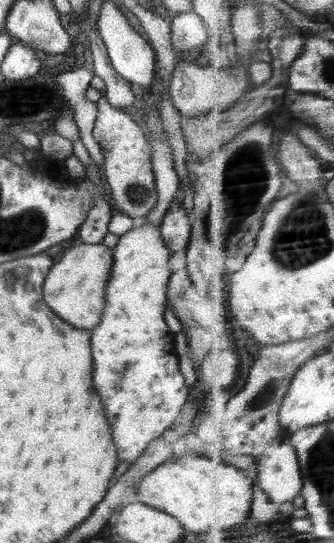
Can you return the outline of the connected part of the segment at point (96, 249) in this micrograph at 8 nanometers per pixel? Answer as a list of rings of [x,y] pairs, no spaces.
[[[82,243],[72,247],[51,266],[43,284],[43,299],[60,319],[77,329],[93,329],[101,321],[106,285],[114,259],[112,249],[103,243]]]

